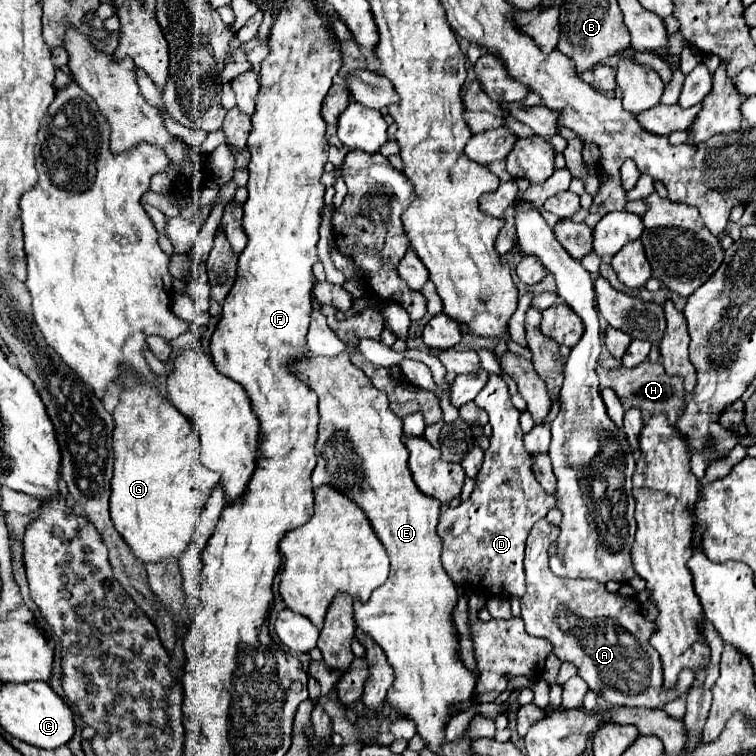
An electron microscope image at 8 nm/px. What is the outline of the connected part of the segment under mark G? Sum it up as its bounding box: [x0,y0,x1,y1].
[111,373,221,564]

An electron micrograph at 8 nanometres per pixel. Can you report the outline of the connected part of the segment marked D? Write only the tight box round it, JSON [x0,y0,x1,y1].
[437,374,557,598]

